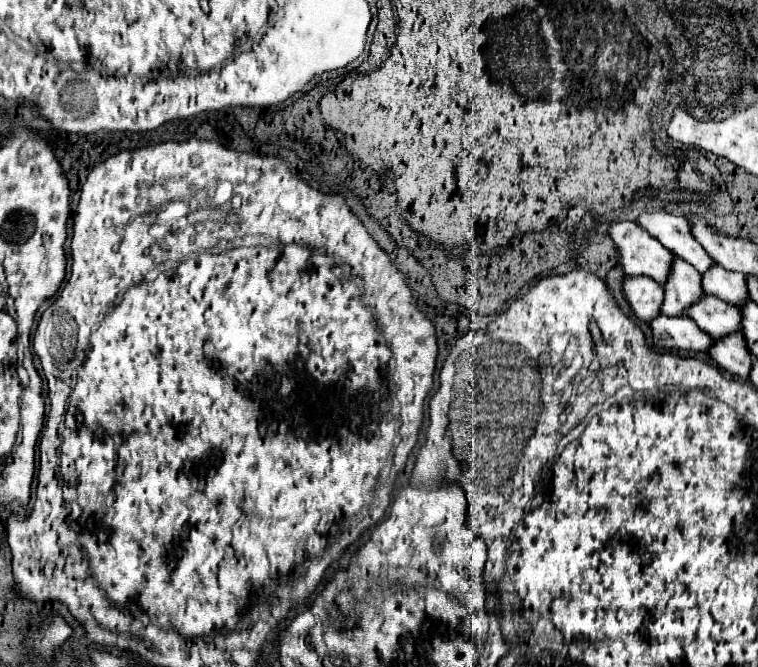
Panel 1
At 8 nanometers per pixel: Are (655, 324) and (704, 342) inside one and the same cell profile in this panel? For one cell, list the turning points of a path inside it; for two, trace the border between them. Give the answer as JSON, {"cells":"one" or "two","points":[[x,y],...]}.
{"cells":"one","points":[[669,324]]}

